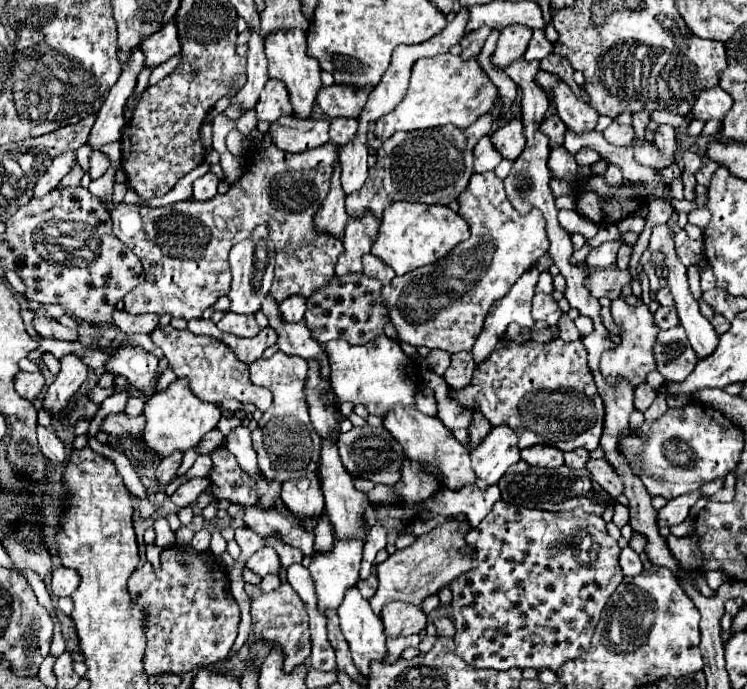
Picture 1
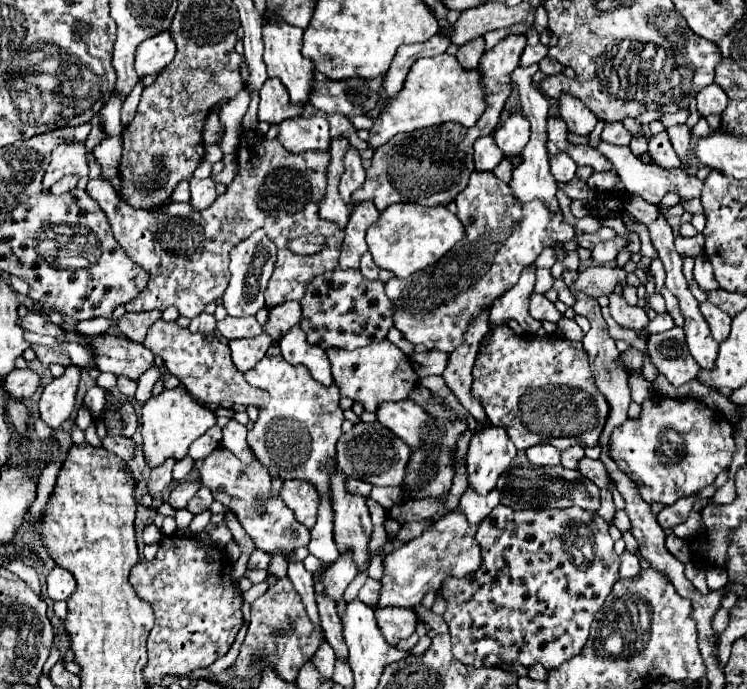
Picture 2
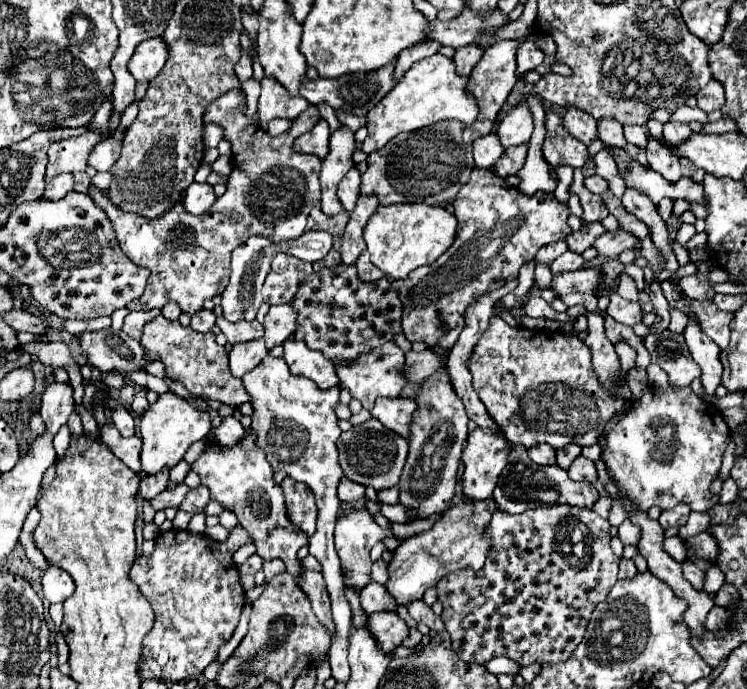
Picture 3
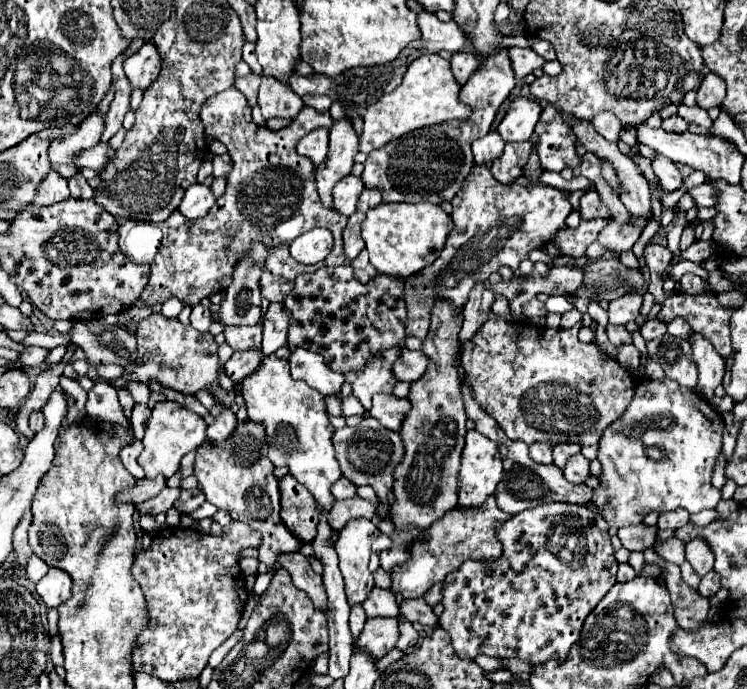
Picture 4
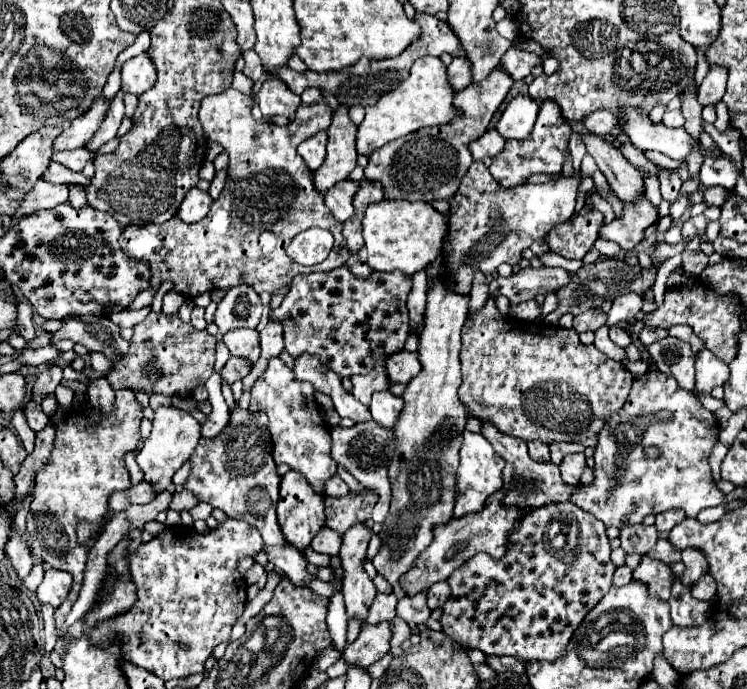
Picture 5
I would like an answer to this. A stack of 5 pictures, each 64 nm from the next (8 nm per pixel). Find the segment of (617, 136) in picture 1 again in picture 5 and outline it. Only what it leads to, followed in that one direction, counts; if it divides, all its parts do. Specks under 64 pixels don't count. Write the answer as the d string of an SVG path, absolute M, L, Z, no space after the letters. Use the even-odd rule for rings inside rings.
M598 110L586 116L582 122L588 132L598 136L612 136L612 132L618 128L618 118L614 118L614 114L608 110Z

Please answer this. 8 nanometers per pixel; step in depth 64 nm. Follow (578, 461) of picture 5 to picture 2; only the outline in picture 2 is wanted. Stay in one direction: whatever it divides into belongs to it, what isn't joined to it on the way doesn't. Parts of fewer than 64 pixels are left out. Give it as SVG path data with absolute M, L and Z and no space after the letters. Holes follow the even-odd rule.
M582 458L578 464L578 470L584 474L584 478L592 480L596 486L610 490L614 486L614 482L610 480L610 474L606 474L606 468L602 464L602 460L590 460L590 458Z

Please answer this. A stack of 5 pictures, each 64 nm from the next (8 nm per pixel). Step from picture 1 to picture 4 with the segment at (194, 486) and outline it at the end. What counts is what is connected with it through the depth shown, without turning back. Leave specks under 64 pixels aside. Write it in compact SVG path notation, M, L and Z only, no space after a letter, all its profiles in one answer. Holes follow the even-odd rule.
M164 488L156 498L152 498L150 502L142 502L142 504L138 504L136 508L144 514L144 512L150 512L150 514L160 514L160 512L166 512L166 510L170 510L172 506L174 506L174 502L178 500L178 496L180 496L180 492L182 492L182 488Z

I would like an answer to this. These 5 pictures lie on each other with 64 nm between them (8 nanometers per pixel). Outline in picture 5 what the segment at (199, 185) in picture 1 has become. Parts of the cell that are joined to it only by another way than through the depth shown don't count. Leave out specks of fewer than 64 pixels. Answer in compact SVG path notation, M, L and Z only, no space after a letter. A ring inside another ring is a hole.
M194 186L194 190L190 190L190 194L186 194L186 198L184 198L184 202L182 202L180 210L178 210L178 216L184 222L190 222L190 224L198 222L208 214L212 202L214 200L212 200L212 196L208 192Z

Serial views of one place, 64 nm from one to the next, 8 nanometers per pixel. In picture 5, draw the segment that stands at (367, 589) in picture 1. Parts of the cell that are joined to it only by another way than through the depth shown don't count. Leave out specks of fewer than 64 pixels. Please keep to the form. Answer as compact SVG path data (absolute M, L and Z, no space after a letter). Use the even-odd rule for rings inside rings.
M378 592L372 606L370 606L370 614L366 618L366 622L370 624L378 624L382 620L392 620L396 616L396 596L394 594L382 594Z

